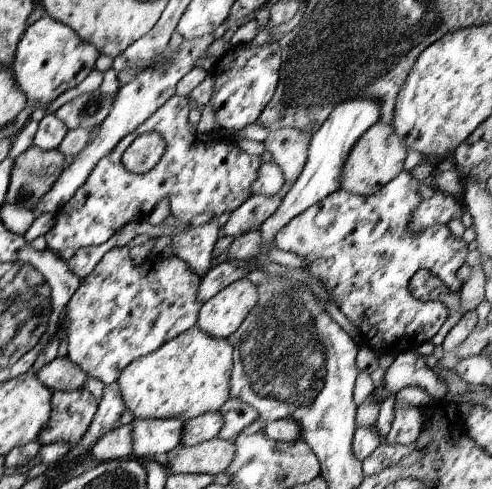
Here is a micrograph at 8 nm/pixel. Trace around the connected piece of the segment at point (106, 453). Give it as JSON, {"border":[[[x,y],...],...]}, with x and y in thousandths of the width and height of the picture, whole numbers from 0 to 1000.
{"border":[[[250,869],[209,888],[185,916],[185,933],[197,941],[258,941],[270,933],[270,869]]]}

